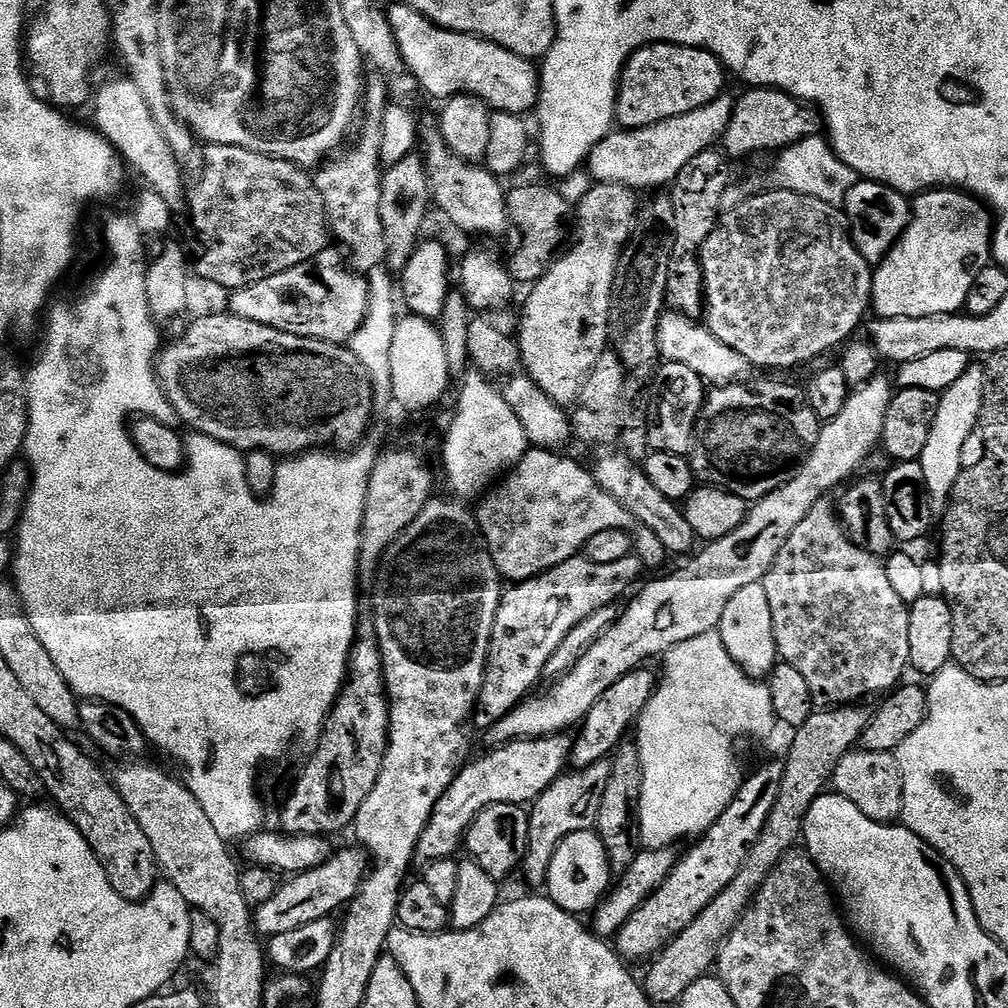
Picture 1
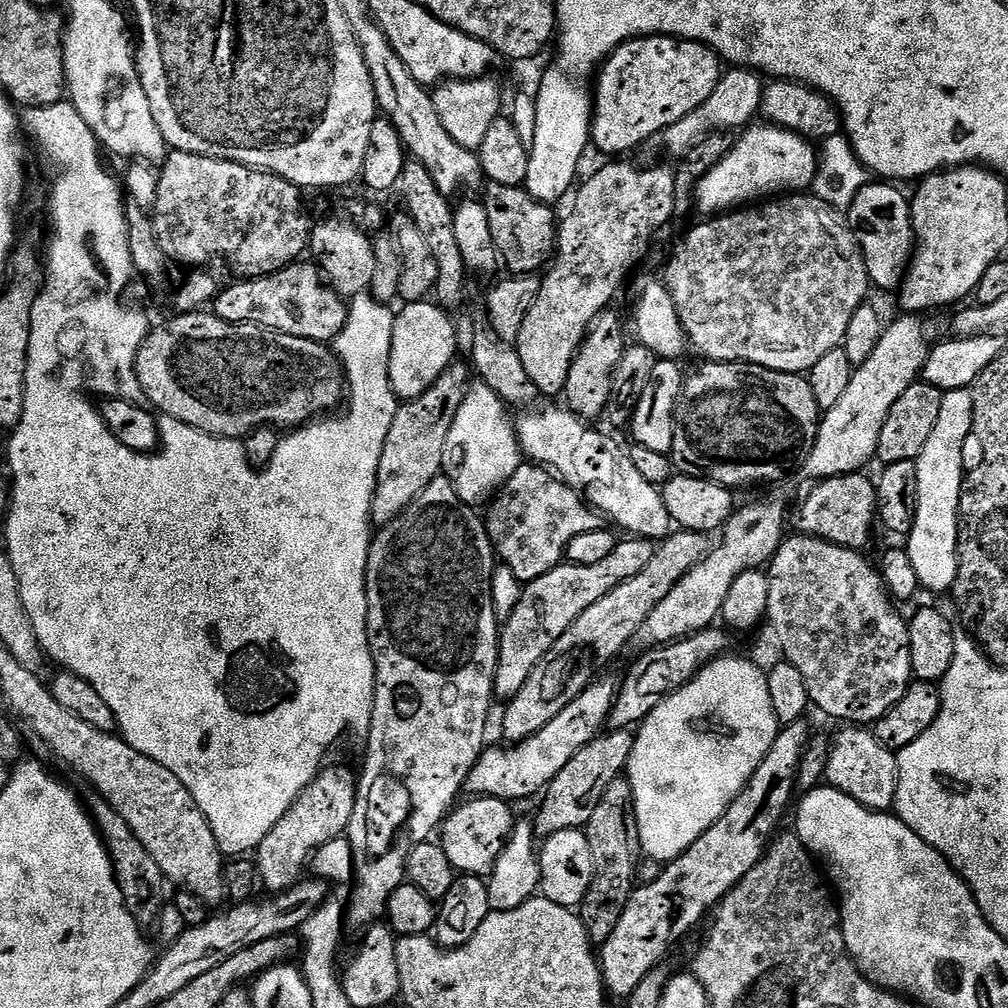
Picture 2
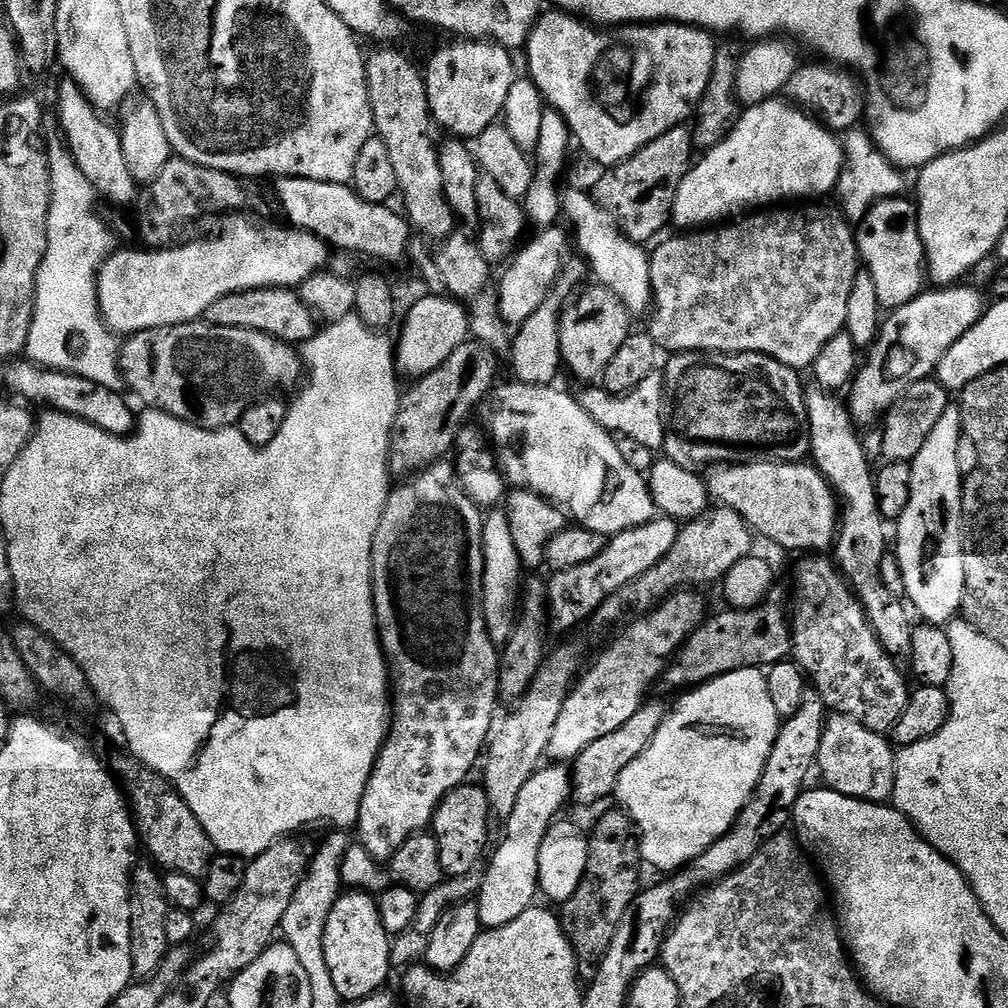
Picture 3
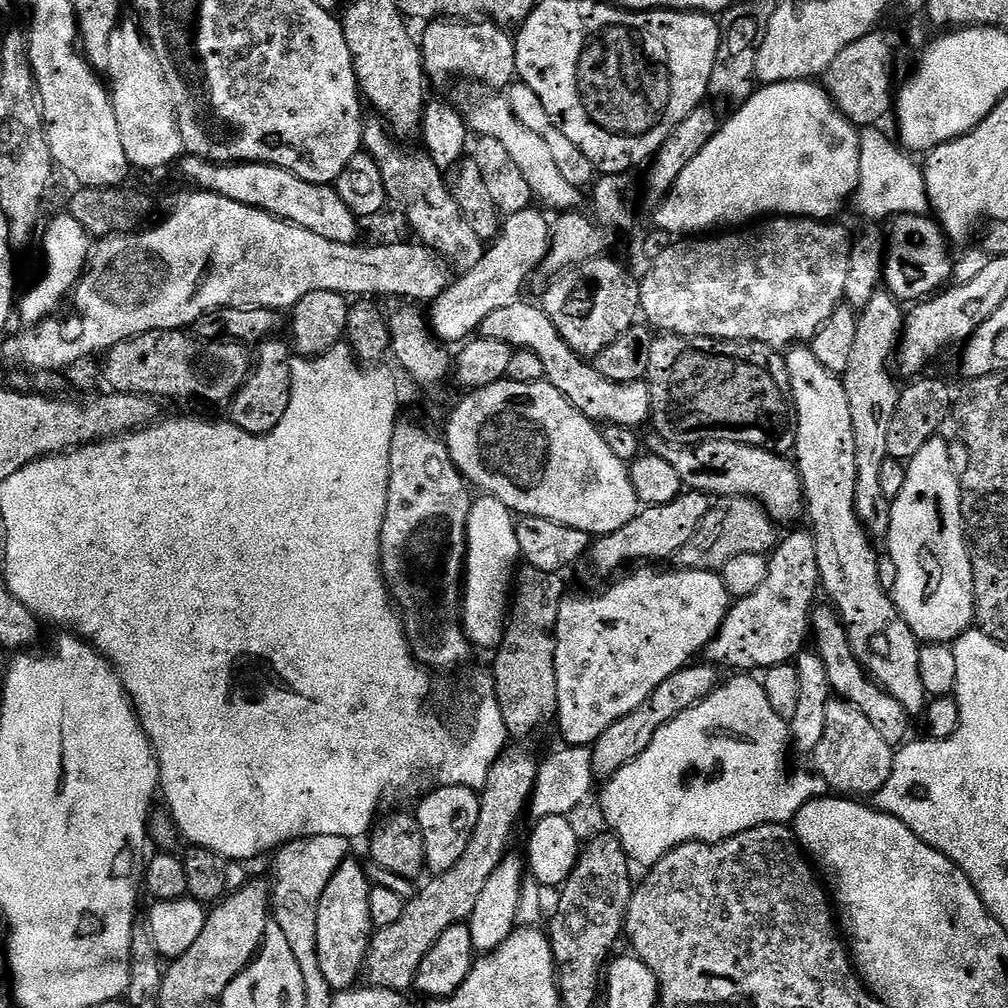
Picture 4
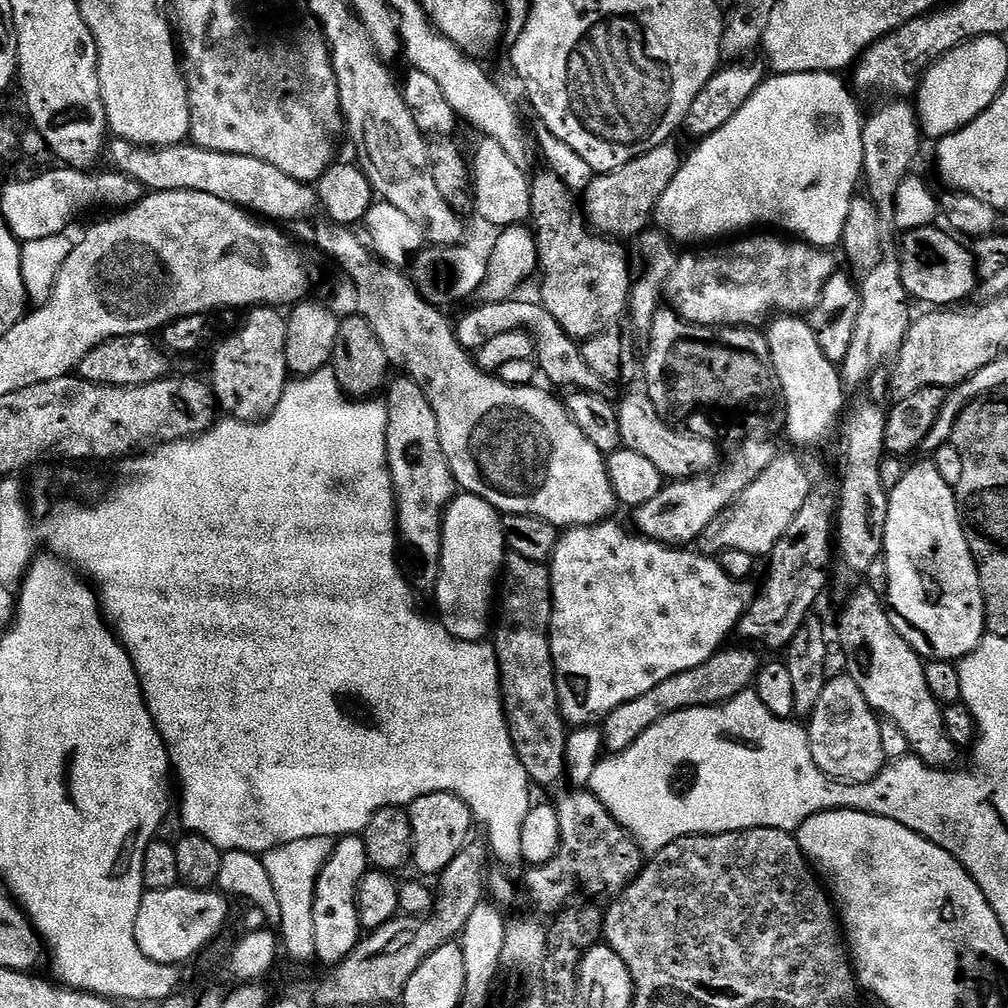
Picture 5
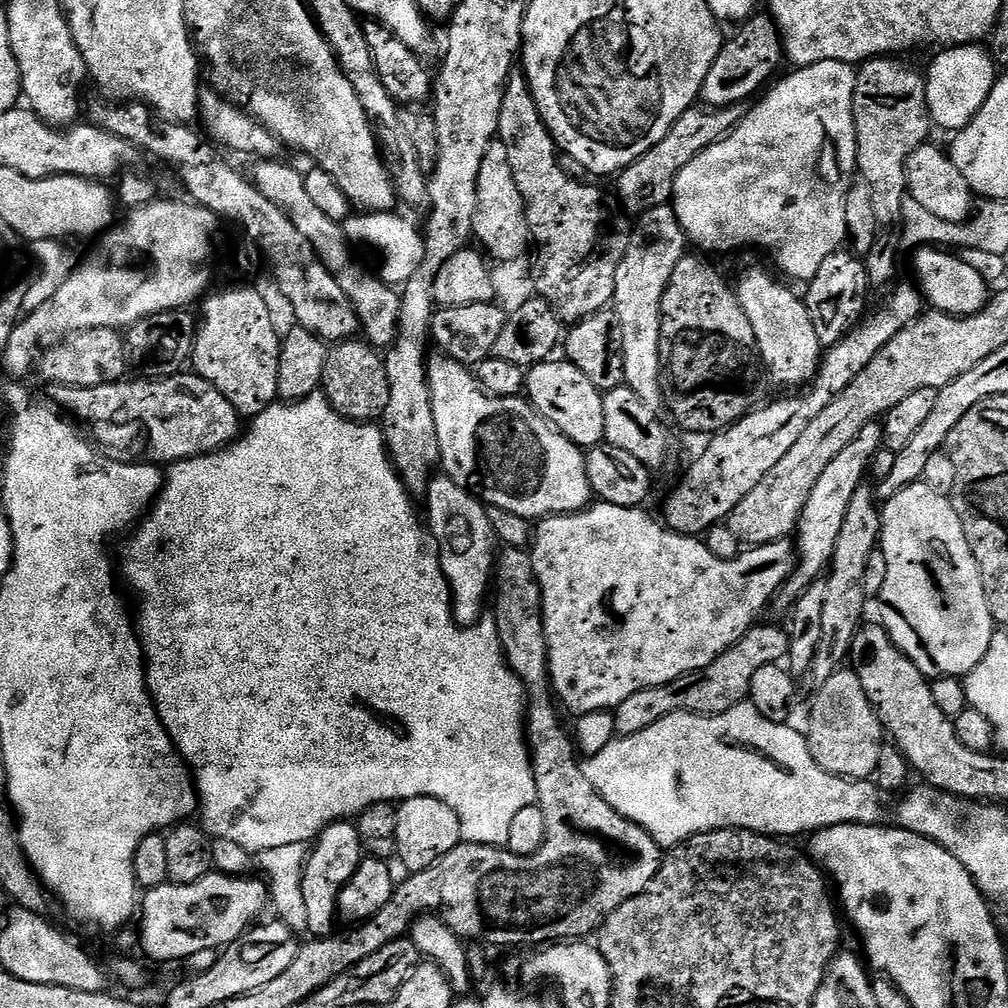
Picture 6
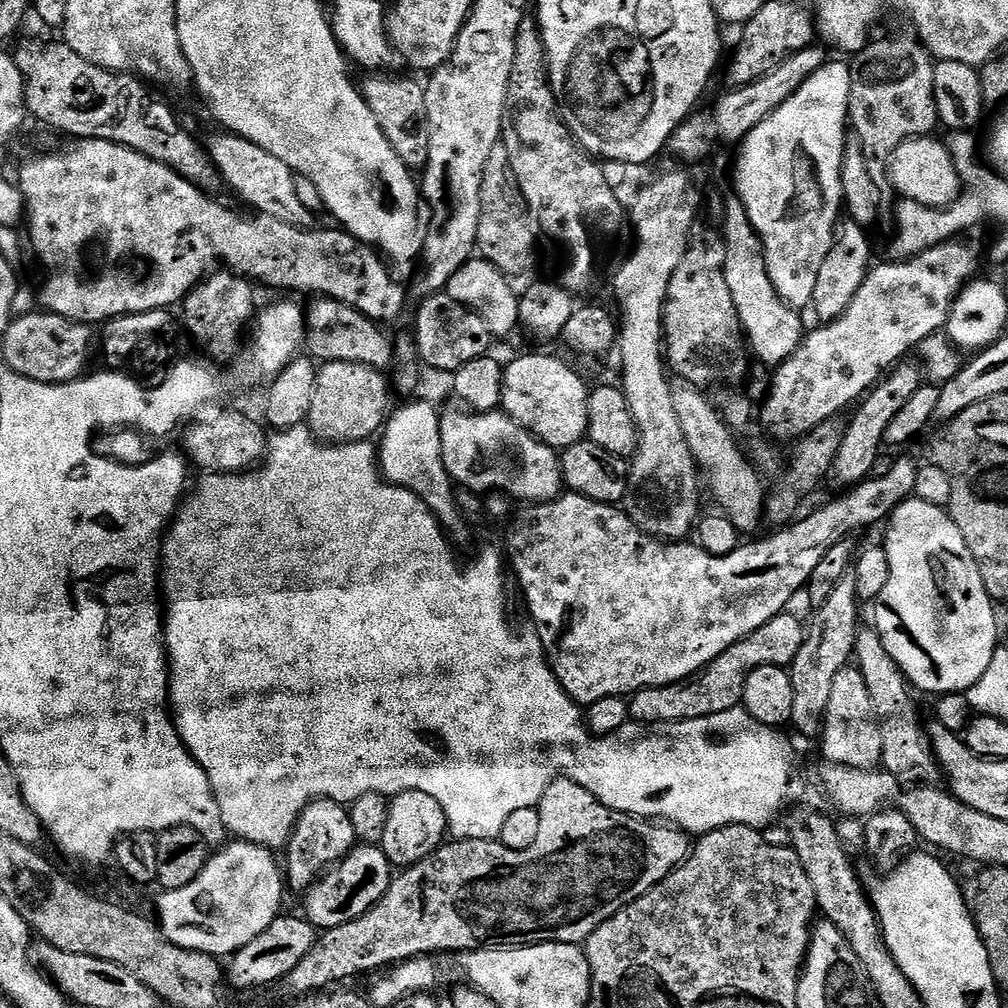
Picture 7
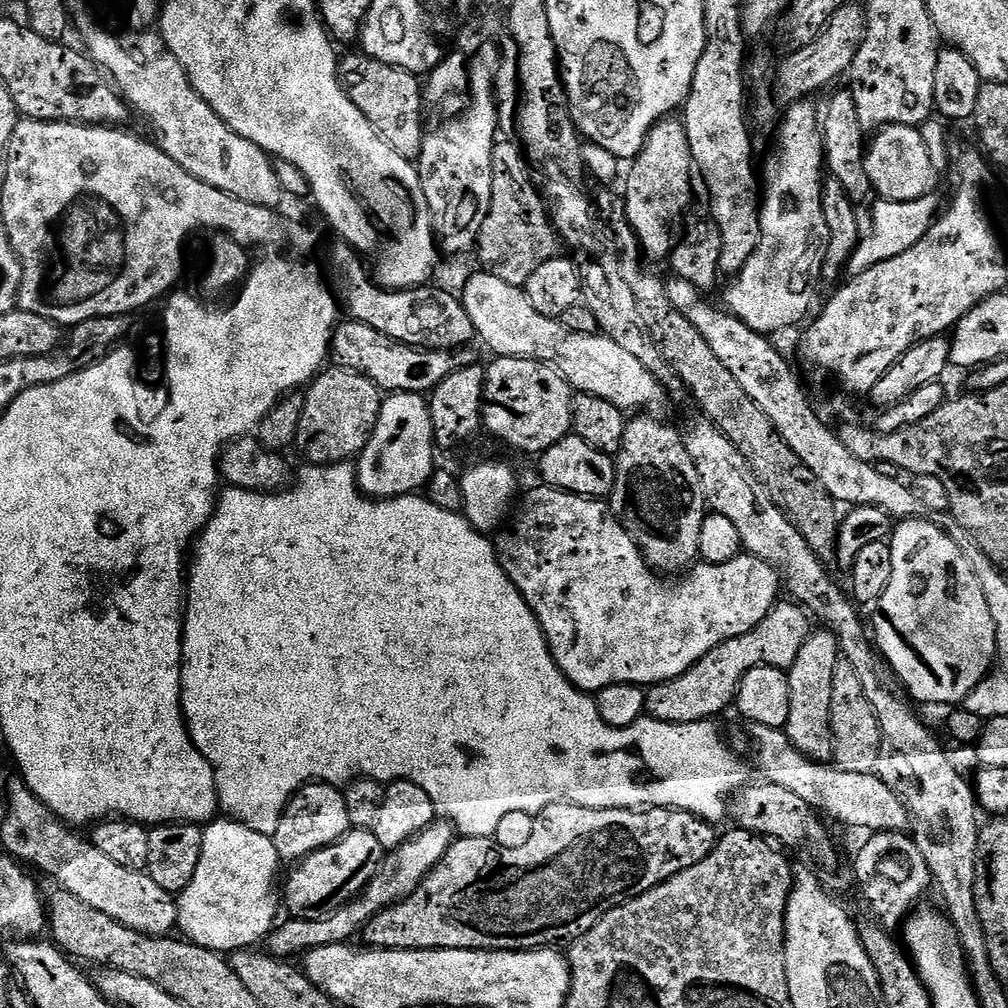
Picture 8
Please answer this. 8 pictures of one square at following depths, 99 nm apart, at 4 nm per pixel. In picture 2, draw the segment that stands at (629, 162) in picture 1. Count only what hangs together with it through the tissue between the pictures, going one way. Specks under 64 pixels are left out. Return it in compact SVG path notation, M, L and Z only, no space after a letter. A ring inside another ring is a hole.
M729 67L721 75L720 84L714 90L714 94L710 94L710 98L706 98L706 102L702 102L702 106L698 106L698 110L686 114L686 118L674 122L674 126L670 126L665 132L661 132L658 143L670 155L676 156L675 158L682 158L703 136L721 130L747 129L755 121L752 119L757 119L765 87L766 84L761 73L753 72L750 68Z

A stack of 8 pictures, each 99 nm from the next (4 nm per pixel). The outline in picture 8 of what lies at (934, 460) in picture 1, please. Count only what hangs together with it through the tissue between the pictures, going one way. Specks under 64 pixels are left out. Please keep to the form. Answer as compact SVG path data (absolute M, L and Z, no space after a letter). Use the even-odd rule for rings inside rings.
M927 518L899 521L892 529L890 543L894 571L890 573L890 586L880 595L880 612L873 614L872 624L870 620L875 647L887 667L896 671L895 679L913 701L959 705L989 675L988 667L997 659L996 623L990 618L986 594L982 594L982 586L978 586L978 578L974 578L974 570L962 550Z

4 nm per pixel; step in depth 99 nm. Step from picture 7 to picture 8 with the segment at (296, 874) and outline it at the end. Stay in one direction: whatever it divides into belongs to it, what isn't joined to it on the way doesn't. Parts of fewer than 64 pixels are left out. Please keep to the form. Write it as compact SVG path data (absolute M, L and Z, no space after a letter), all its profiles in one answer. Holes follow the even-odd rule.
M313 782L305 784L289 800L280 816L278 830L271 836L278 858L292 866L310 854L338 842L352 828L350 813L346 811L346 798L335 784Z

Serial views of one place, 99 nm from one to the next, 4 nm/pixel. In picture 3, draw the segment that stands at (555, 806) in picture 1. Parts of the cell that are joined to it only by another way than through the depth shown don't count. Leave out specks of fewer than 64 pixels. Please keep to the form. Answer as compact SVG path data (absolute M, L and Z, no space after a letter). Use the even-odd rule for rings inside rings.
M649 699L636 713L634 718L629 718L618 730L605 734L598 738L598 742L590 742L582 754L578 754L571 765L572 794L571 799L580 804L596 804L599 800L611 797L618 786L618 778L642 750L648 748L649 742L658 734L658 726L663 722L666 715L666 704L660 700Z

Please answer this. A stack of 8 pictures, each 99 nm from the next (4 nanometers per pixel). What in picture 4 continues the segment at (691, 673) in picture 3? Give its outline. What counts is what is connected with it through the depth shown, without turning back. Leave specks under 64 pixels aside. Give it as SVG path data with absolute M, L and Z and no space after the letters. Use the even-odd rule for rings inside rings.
M797 527L795 530L792 530L797 530L797 532L792 532L789 534L789 536L781 535L779 537L776 547L772 549L770 555L768 556L768 569L766 570L766 578L762 582L762 586L758 586L758 590L754 590L754 594L739 597L739 599L737 599L735 603L729 607L726 618L720 627L720 632L717 633L715 637L713 637L712 641L710 641L706 649L707 663L715 664L721 669L733 668L731 671L736 674L752 674L757 671L755 668L760 668L759 670L767 670L773 668L774 666L778 666L779 664L793 663L793 661L795 661L796 655L801 652L805 645L807 645L804 643L806 643L807 640L809 643L812 614L814 611L814 605L817 603L817 601L815 602L816 592L819 593L821 591L820 571L818 570L818 553L814 546L814 538L812 537L811 531L809 531L807 527L799 528L800 527Z

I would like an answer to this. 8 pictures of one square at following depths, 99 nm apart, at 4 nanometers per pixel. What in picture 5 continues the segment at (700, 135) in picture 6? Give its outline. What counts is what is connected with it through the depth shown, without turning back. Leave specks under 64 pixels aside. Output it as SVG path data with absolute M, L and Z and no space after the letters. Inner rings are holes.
M671 141L660 144L616 171L595 175L582 196L582 207L588 223L601 235L622 240L633 239L645 231L666 186L680 169L682 152L680 156L675 144Z

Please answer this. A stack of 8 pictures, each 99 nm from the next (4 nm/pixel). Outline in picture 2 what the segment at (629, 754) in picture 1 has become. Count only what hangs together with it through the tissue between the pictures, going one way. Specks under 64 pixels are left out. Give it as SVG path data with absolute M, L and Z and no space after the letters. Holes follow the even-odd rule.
M618 778L606 786L606 794L602 794L590 818L586 835L594 858L594 874L590 890L586 890L584 901L578 906L578 915L593 945L599 946L614 934L614 926L618 926L618 918L622 918L622 910L626 910L637 887L636 871L642 861L634 790L627 778Z

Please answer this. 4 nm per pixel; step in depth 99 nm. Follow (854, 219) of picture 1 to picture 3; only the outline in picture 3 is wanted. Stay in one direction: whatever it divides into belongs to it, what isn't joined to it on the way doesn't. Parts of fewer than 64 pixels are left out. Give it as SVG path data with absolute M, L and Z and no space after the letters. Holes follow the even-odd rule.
M904 199L879 200L855 229L856 246L860 250L863 267L870 278L874 278L878 302L884 310L906 306L906 302L919 296L926 288L926 261L924 243L920 237L920 219L916 216L915 203L911 199Z

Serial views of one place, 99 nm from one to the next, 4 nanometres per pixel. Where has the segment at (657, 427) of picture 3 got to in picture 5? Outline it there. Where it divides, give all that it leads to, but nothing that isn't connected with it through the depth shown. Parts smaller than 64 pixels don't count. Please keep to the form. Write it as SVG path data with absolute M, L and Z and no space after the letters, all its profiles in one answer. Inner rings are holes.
M509 298L498 302L477 303L477 308L464 312L460 321L455 321L456 337L460 345L470 354L475 354L490 338L498 338L498 334L506 334L510 330L524 329L536 343L535 363L538 365L542 376L552 384L557 384L563 390L579 390L582 392L596 392L601 387L601 380L581 356L581 345L554 322L554 317L545 310L543 304L528 300Z

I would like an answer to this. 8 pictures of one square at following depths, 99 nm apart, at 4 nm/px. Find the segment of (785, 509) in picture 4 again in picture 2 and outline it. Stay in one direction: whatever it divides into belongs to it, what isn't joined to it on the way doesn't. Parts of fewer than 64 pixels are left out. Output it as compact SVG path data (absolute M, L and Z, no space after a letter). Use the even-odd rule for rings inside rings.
M863 471L846 473L813 483L796 512L797 533L819 536L843 548L864 550L872 540L872 527L877 527L877 485Z

